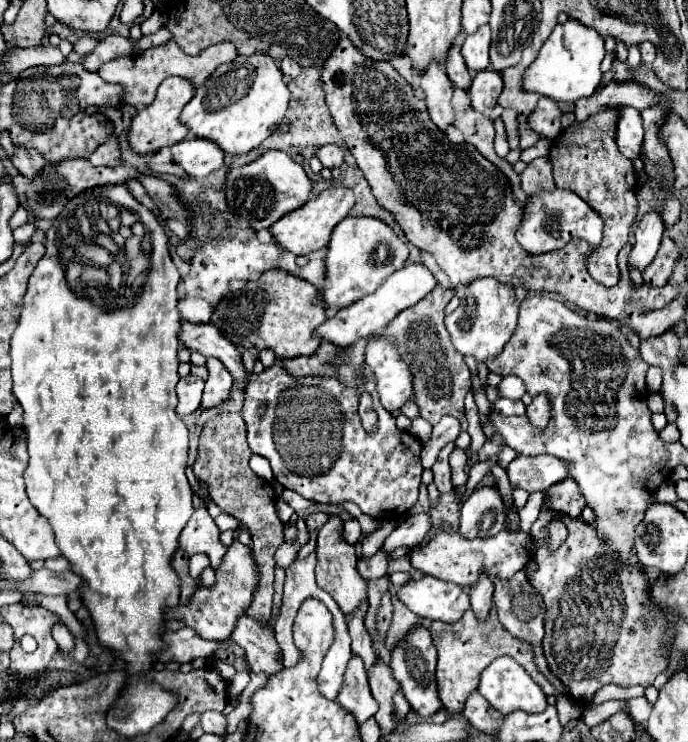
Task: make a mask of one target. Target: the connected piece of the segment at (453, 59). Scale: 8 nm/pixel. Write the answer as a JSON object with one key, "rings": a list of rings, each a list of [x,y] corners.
{"rings":[[[460,33],[460,35],[456,37],[454,45],[450,47],[444,67],[446,67],[446,73],[448,73],[450,81],[452,81],[456,87],[468,89],[468,87],[470,87],[470,81],[472,81],[472,77],[470,77],[470,71],[468,71],[468,67],[466,67],[466,63],[464,63],[464,57],[462,57],[462,53],[460,53],[462,39],[464,39],[464,33]]]}

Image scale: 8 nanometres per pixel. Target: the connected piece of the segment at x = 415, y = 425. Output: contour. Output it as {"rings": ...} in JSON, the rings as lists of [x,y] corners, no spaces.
{"rings":[[[419,416],[412,420],[410,433],[416,436],[422,443],[425,443],[431,436],[432,425]]]}

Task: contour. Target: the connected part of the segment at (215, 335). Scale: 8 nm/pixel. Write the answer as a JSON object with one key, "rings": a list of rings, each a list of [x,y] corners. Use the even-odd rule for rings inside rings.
{"rings":[[[182,321],[182,333],[180,333],[180,341],[192,349],[198,351],[206,357],[218,357],[226,369],[232,373],[232,377],[236,381],[244,379],[248,373],[242,365],[240,353],[238,349],[220,333],[218,327],[214,325],[194,325],[188,321]]]}

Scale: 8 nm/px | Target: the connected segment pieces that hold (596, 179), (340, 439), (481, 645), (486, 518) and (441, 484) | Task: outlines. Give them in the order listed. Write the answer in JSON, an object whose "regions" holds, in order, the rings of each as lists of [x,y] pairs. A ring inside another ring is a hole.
{"regions":[[[[620,107],[606,109],[584,123],[572,123],[566,127],[550,149],[550,163],[554,169],[556,187],[568,189],[582,197],[594,211],[604,219],[604,239],[600,247],[586,259],[588,273],[598,283],[612,287],[618,283],[618,265],[616,255],[628,243],[630,227],[636,219],[636,187],[638,177],[630,159],[624,159],[616,147],[616,119],[620,115]]],[[[278,363],[258,375],[250,375],[244,387],[242,407],[248,445],[252,453],[270,461],[274,477],[282,487],[292,489],[310,501],[332,505],[352,501],[362,513],[374,519],[398,519],[418,501],[418,487],[424,471],[420,463],[422,445],[400,433],[392,413],[380,405],[374,375],[368,365],[364,367],[364,375],[368,379],[366,391],[372,395],[374,411],[378,413],[374,433],[368,433],[362,427],[358,415],[358,391],[346,389],[338,379],[294,379]],[[260,403],[268,403],[266,417],[256,415]]],[[[492,609],[490,617],[486,623],[476,621],[472,611],[466,611],[464,617],[458,623],[442,623],[442,621],[434,621],[430,625],[430,633],[438,651],[438,667],[436,667],[436,679],[438,679],[438,695],[444,703],[446,711],[462,711],[466,697],[470,691],[474,691],[478,687],[478,677],[484,671],[484,667],[488,667],[488,663],[492,663],[496,657],[502,655],[512,655],[534,679],[536,683],[540,683],[540,687],[544,689],[546,695],[553,695],[556,697],[556,708],[559,715],[559,720],[563,726],[574,719],[579,719],[582,712],[576,708],[575,704],[560,695],[544,675],[538,673],[534,659],[532,659],[532,647],[528,643],[518,641],[516,637],[512,637],[498,621],[496,611]]],[[[492,487],[476,489],[470,499],[462,503],[458,533],[464,539],[494,537],[504,529],[502,499]]],[[[448,443],[446,447],[440,449],[438,453],[438,459],[436,463],[432,465],[432,471],[434,471],[434,485],[438,487],[440,493],[448,493],[452,489],[452,481],[450,481],[450,465],[448,465],[448,455],[452,453],[454,449],[454,443]]]]}

